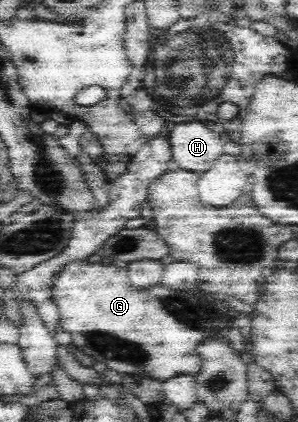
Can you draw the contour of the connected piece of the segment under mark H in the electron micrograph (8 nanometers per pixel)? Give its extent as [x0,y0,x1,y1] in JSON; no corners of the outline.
[167,120,223,175]

